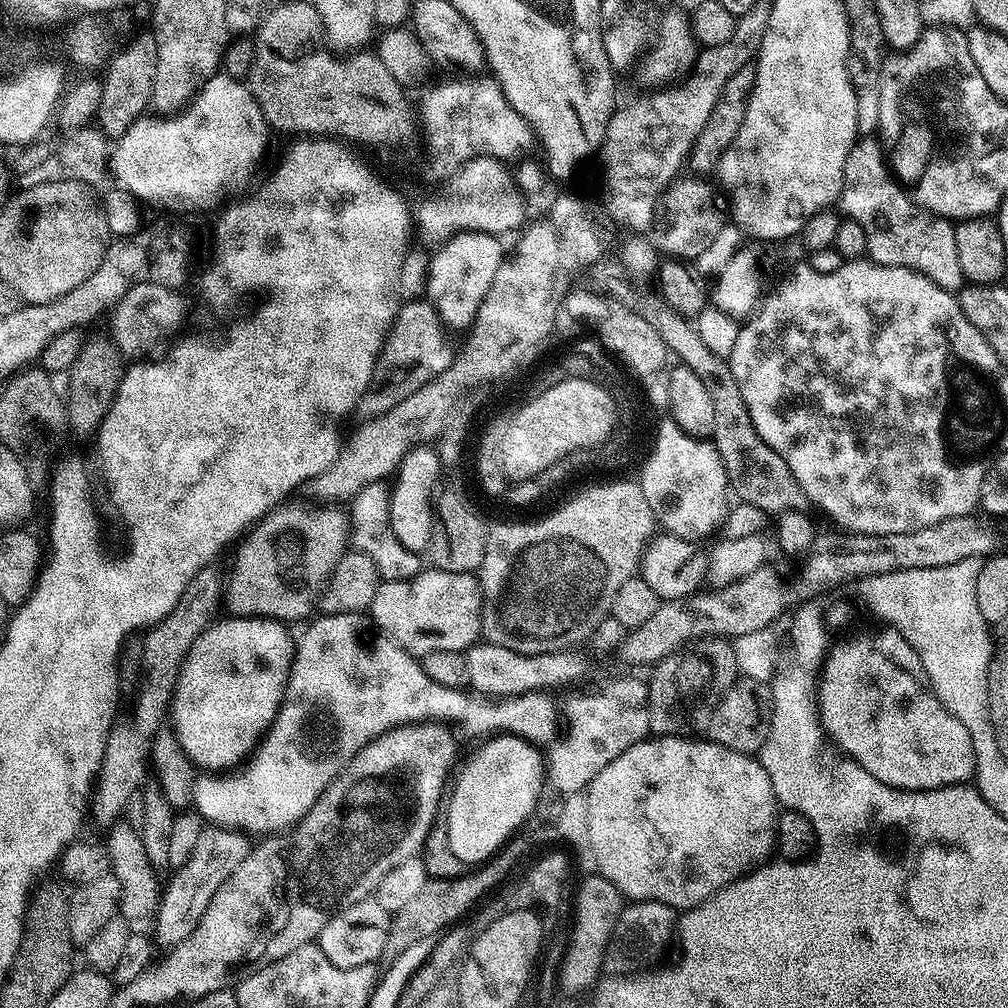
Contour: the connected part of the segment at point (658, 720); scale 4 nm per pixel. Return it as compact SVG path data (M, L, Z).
M721 637L702 638L695 641L660 661L651 669L651 672L652 676L648 678L648 720L650 734L653 737L689 735L690 725L695 722L698 714L705 715L711 711L738 678L732 645L727 639Z

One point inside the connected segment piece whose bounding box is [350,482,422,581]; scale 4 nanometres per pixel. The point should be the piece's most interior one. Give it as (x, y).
(370, 532)

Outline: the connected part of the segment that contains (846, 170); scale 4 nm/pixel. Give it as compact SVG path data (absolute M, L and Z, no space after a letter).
M870 136L859 139L851 148L846 158L846 165L843 167L843 188L838 201L841 211L864 229L867 242L866 254L872 263L900 265L903 268L914 269L948 292L959 293L965 283L965 278L962 274L962 266L959 265L958 246L954 239L956 230L953 223L925 211L911 198L909 193L907 195L892 176L884 162L882 152L884 153L884 150L879 141Z

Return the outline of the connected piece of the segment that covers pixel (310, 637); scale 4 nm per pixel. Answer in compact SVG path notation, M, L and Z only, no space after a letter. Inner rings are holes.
M359 612L333 616L320 614L308 626L304 637L301 640L299 637L295 645L292 669L276 720L260 741L254 755L243 765L242 770L231 774L197 775L192 804L205 821L219 828L243 830L248 834L276 832L279 828L291 829L312 809L314 802L318 802L320 795L332 785L340 771L383 732L400 728L400 720L416 720L416 716L452 716L455 720L464 720L472 732L497 728L501 734L521 736L523 740L537 746L551 745L557 739L556 727L559 724L561 727L562 716L559 711L556 713L556 704L548 697L551 695L527 692L521 696L495 700L481 698L476 694L467 696L467 691L458 688L438 686L438 682L430 682L430 678L426 678L426 672L422 670L417 657L377 631L371 619Z

